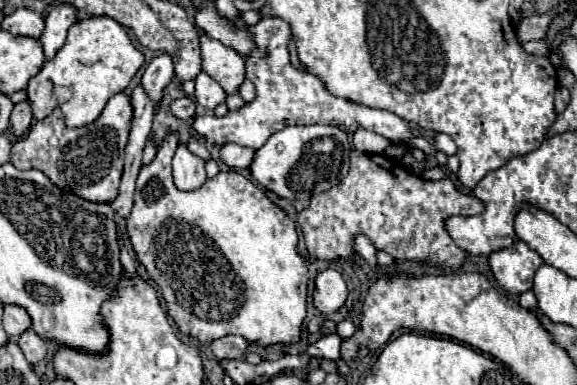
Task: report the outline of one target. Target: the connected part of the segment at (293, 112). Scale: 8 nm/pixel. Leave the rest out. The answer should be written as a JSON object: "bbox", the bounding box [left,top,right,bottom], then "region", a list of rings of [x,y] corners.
{"bbox":[193,16,435,157],"region":[[[267,16],[259,24],[253,26],[253,34],[257,34],[257,50],[253,50],[253,54],[249,58],[245,58],[245,68],[247,68],[247,78],[257,88],[257,98],[253,102],[245,104],[241,110],[229,112],[223,118],[207,116],[207,114],[197,116],[193,122],[193,130],[205,142],[215,144],[215,146],[235,142],[235,144],[257,150],[267,142],[267,138],[271,134],[283,130],[285,126],[331,124],[331,126],[339,126],[347,134],[353,134],[357,130],[357,126],[363,126],[365,130],[377,132],[391,142],[405,142],[413,148],[419,148],[425,152],[426,157],[435,155],[434,146],[425,138],[411,136],[411,128],[403,118],[399,118],[391,112],[385,112],[385,110],[375,110],[375,108],[359,106],[355,102],[337,98],[327,90],[327,86],[315,74],[295,70],[289,62],[287,42],[291,36],[291,28],[285,20]]]}

